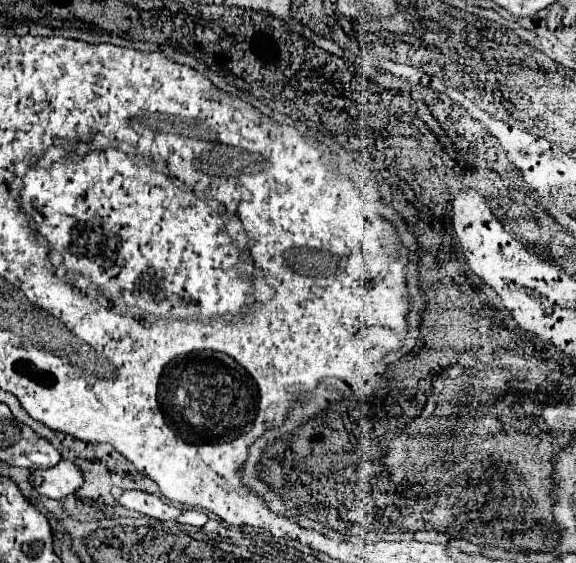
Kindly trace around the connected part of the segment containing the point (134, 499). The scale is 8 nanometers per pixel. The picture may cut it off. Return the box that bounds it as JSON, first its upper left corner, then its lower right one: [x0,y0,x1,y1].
[118,491,182,521]

